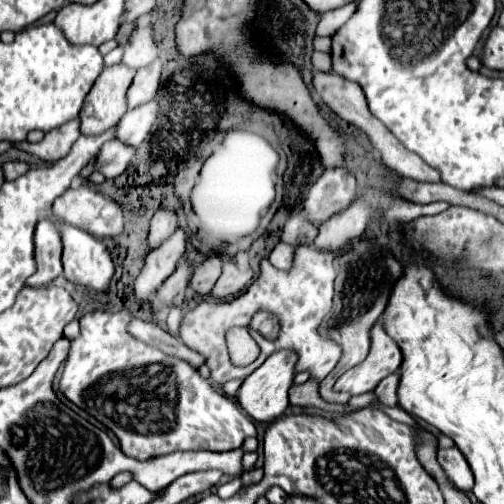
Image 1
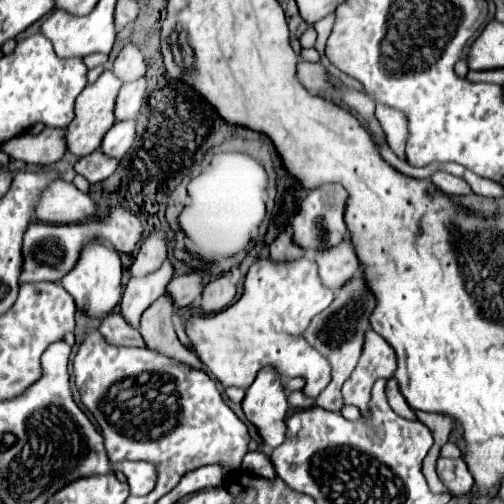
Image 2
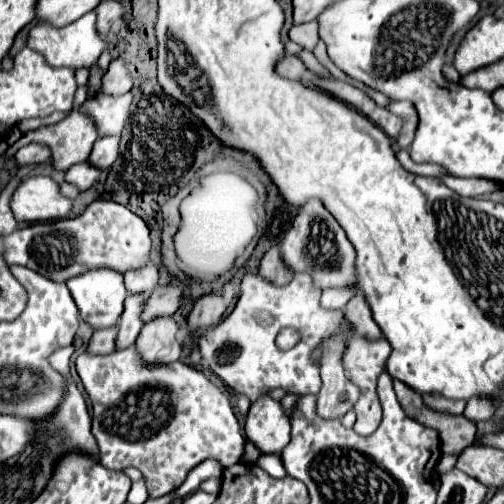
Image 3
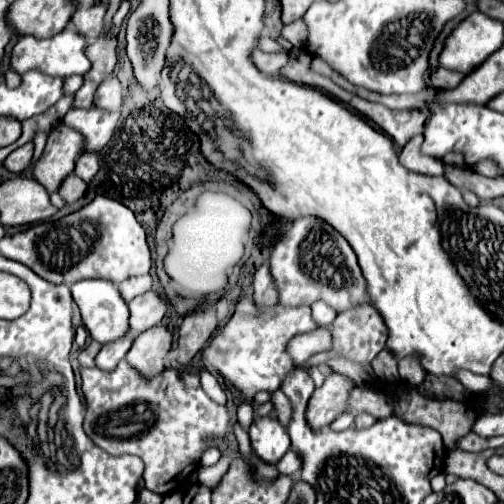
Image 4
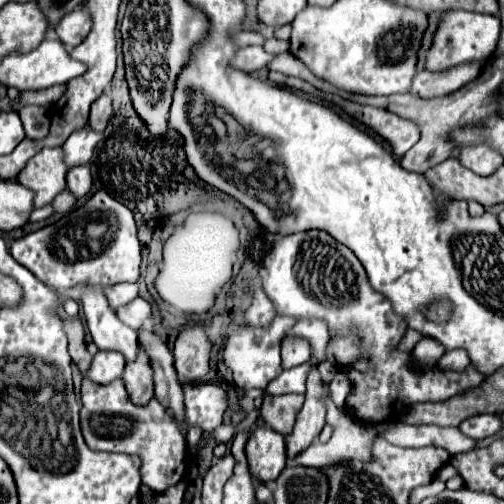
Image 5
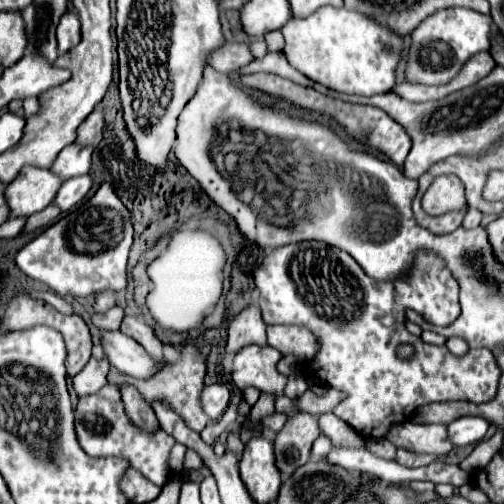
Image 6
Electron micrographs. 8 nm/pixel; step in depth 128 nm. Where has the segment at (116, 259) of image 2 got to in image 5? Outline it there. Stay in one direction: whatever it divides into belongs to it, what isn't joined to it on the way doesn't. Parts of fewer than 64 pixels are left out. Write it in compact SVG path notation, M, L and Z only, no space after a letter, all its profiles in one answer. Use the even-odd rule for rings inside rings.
M80 288L80 300L82 300L82 308L84 308L84 314L86 314L86 324L88 324L88 330L92 334L92 340L96 342L96 346L100 350L114 350L114 352L120 352L126 362L132 362L136 360L138 352L140 352L140 346L138 346L138 340L136 340L136 332L128 326L124 326L118 318L116 318L116 312L108 306L108 300L102 292L102 288Z

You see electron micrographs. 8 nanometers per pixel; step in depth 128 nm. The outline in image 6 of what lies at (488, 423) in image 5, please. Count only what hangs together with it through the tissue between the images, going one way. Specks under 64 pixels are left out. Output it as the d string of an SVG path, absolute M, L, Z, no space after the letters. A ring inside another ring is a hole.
M464 416L446 426L448 438L454 446L468 446L480 442L488 430L488 422L478 416Z

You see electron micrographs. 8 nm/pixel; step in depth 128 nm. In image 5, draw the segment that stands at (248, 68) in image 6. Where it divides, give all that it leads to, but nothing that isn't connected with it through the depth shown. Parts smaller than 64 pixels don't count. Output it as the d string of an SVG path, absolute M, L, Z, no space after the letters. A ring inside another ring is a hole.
M290 52L274 56L274 60L268 64L268 70L278 70L278 72L284 72L288 76L296 76L296 78L302 78L302 80L310 82L310 72L304 70L302 62L298 58L292 58Z

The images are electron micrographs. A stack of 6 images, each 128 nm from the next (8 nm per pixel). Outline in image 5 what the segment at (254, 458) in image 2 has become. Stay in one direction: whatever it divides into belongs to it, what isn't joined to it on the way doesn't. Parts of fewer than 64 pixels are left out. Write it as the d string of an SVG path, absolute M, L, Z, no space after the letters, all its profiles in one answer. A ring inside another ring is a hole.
M324 384L324 404L326 404L326 424L334 426L334 434L326 444L312 444L302 454L296 456L296 462L302 466L324 468L324 464L336 464L336 460L372 460L372 444L376 438L376 430L372 426L364 426L362 422L350 418L346 412L338 410L330 398L330 388Z

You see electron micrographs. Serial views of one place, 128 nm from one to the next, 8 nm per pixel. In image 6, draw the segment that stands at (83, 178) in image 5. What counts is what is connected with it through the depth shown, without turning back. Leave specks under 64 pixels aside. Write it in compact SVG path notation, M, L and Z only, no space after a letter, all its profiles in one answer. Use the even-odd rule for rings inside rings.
M90 176L70 178L70 180L66 180L66 182L60 186L60 190L58 190L56 198L54 198L54 204L56 204L62 212L66 212L66 210L70 210L74 204L78 204L78 202L86 196L86 192L90 190L90 186L92 186Z

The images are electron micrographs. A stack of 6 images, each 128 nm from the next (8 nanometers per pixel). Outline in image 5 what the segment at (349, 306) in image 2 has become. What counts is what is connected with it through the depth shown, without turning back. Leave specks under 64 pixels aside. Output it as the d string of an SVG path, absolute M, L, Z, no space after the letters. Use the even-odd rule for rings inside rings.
M310 376L306 380L306 402L302 406L302 410L298 412L294 430L286 436L286 454L288 454L288 464L292 464L292 456L296 456L296 452L302 452L302 448L308 448L308 444L312 444L314 436L320 434L320 430L324 428L324 404L320 402L320 396L324 392L322 382L316 384L314 378Z

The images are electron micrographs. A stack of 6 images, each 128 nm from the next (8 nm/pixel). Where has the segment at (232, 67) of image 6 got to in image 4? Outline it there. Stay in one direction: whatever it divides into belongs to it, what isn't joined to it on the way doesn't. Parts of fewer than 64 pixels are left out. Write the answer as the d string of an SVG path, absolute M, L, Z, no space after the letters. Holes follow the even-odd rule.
M262 50L252 52L252 62L260 68L260 72L268 74L268 76L278 76L278 70L288 64L288 54L280 52L280 54L268 54Z

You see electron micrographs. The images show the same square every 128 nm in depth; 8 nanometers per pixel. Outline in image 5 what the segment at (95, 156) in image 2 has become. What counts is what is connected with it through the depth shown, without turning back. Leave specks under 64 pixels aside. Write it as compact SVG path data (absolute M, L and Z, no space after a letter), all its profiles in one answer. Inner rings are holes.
M66 188L64 192L60 192L56 198L54 198L54 202L52 202L52 206L54 206L54 212L56 214L62 214L62 212L68 212L72 206L74 206L74 202L76 202L76 198L70 194L70 190Z

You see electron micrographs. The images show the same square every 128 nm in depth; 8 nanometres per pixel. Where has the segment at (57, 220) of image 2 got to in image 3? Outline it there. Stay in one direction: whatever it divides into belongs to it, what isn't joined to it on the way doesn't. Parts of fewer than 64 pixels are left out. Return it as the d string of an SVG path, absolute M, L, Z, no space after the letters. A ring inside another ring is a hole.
M28 176L10 198L10 208L18 222L44 222L66 218L72 200L58 192L58 184L48 176Z

